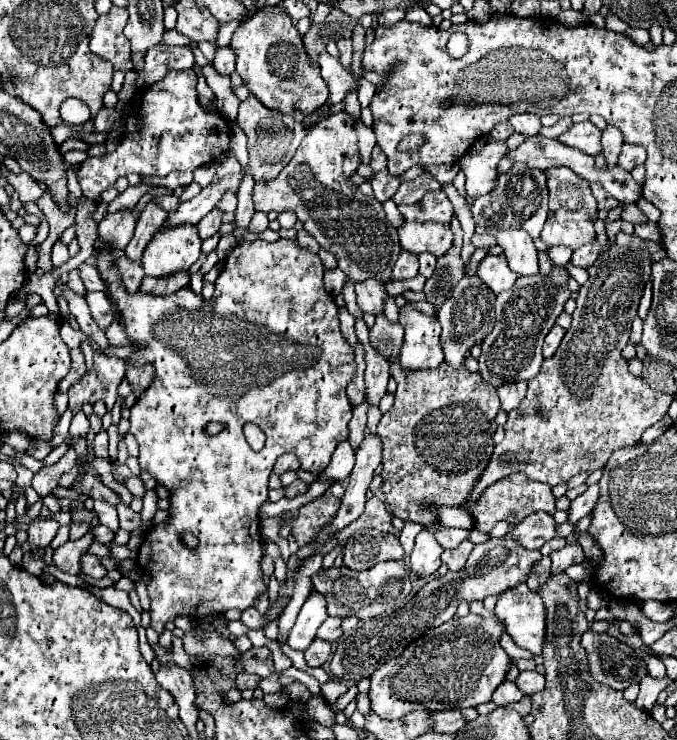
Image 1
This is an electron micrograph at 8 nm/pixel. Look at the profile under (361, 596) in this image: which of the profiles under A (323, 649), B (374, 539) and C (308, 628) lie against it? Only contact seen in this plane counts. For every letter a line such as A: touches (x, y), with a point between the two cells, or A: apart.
A: apart
B: touches (372, 566)
C: touches (325, 599)

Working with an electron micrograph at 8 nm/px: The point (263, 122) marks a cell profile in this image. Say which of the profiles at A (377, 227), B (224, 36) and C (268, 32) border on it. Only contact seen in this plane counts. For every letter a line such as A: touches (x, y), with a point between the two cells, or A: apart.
A: touches (295, 151)
B: apart
C: touches (268, 108)

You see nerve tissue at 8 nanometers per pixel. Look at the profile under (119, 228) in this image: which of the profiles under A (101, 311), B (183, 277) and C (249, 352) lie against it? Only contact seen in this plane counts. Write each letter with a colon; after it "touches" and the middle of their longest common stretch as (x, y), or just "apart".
A: apart
B: apart
C: touches (107, 244)

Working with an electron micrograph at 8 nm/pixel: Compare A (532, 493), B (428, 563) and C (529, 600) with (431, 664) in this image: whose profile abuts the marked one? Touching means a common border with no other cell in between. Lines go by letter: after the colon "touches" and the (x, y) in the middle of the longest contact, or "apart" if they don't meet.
A: apart
B: apart
C: touches (501, 622)

